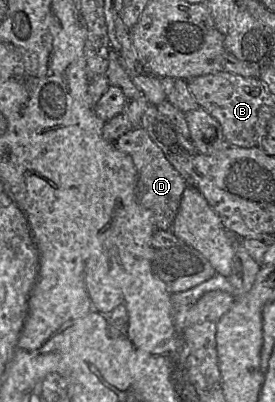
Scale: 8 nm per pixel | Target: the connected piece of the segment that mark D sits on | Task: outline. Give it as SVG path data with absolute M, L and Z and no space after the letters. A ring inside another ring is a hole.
M142 126L133 128L120 136L114 145L119 151L128 154L136 167L138 203L150 211L156 229L171 230L182 194L188 186L185 179L166 159L163 151L151 140Z

